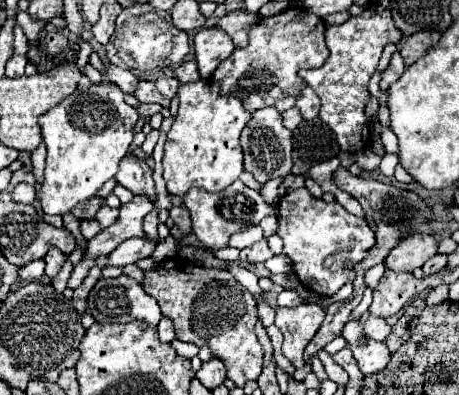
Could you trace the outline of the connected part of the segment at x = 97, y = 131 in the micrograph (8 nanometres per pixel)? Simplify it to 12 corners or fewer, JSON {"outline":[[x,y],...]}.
{"outline":[[106,80],[38,118],[62,216],[114,178],[138,110]]}

